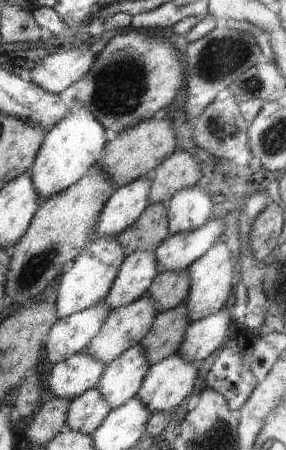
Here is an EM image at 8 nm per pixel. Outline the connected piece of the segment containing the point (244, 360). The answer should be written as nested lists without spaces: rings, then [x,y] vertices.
[[[244,325],[233,327],[230,339],[227,339],[226,347],[223,347],[217,357],[211,371],[207,373],[205,382],[208,388],[217,391],[227,401],[230,411],[238,414],[245,405],[245,401],[251,397],[251,393],[257,387],[257,377],[251,372],[250,361],[253,354],[253,345],[249,331]]]

